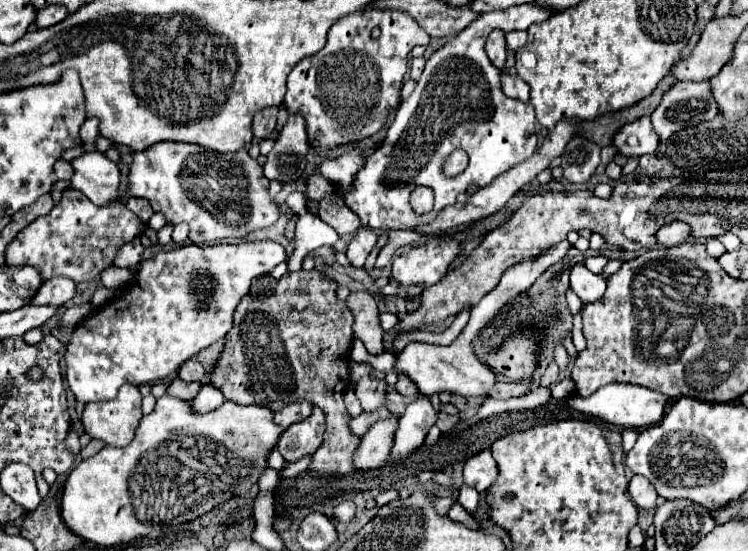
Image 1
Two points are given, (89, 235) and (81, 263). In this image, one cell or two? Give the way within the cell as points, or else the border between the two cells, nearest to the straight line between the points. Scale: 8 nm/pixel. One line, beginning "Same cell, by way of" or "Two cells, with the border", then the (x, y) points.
Same cell, by way of (86, 249)

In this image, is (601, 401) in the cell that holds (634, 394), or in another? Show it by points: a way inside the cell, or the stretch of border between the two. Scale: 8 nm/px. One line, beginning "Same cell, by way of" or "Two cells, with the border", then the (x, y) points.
Same cell, by way of (617, 401)

